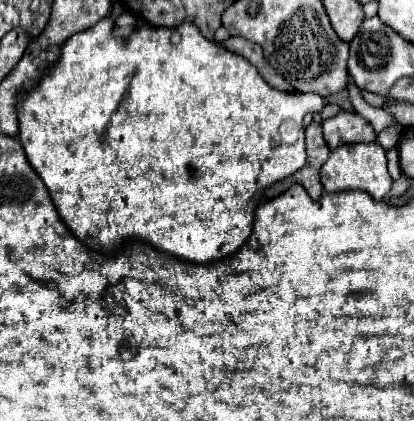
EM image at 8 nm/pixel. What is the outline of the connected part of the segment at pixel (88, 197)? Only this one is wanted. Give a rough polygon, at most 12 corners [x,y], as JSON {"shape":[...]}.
{"shape":[[185,20],[71,36],[19,140],[75,238],[231,256],[305,164]]}

